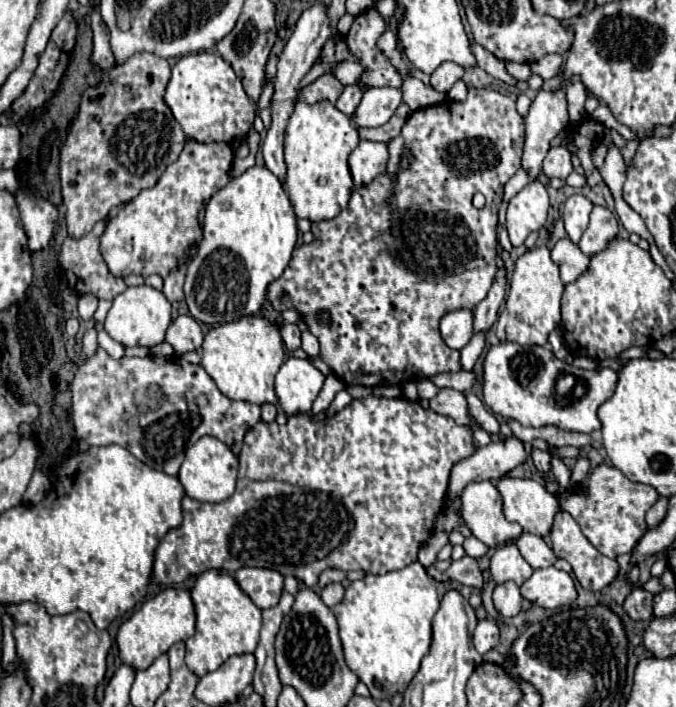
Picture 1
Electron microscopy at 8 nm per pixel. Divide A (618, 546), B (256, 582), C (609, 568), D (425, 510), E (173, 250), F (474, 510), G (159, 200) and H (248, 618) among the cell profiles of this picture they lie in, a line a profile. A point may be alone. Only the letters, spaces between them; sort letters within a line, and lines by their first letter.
A
B
C
D
E G
F
H

